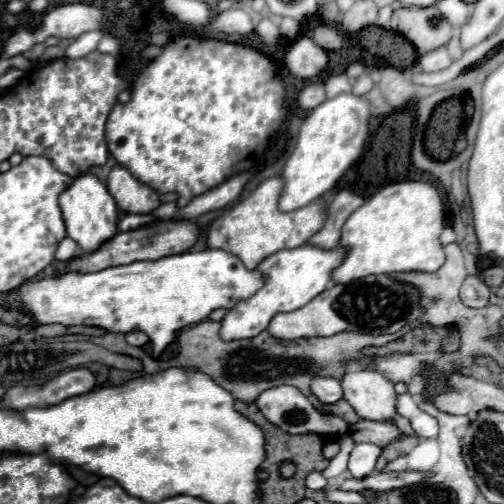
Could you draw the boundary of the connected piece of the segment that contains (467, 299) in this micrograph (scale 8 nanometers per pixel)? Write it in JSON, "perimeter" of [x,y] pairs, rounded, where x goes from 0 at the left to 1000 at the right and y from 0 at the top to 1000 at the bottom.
{"perimeter":[[[929,548],[913,571],[913,595],[933,611],[960,611],[972,591],[972,571],[948,552]]]}

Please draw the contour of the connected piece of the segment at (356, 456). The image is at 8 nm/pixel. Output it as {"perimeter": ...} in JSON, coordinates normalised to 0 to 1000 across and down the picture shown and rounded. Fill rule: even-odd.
{"perimeter":[[[706,881],[694,901],[694,913],[690,913],[690,937],[698,940],[698,948],[718,952],[730,940],[738,940],[754,897],[758,897],[758,889],[742,885],[742,881],[738,885],[734,881]]]}

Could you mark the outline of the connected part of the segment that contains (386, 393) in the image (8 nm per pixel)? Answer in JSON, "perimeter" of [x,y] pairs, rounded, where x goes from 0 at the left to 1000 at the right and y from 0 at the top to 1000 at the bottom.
{"perimeter":[[[698,734],[679,754],[683,794],[722,833],[770,837],[786,829],[790,782],[782,762],[746,734]]]}

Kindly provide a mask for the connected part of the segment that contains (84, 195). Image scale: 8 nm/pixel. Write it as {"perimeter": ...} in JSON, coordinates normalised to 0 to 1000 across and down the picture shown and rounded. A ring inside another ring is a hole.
{"perimeter":[[[163,345],[147,365],[119,385],[119,413],[135,468],[163,492],[163,500],[190,500],[198,484],[222,476],[234,464],[234,413],[210,369],[183,345]]]}

